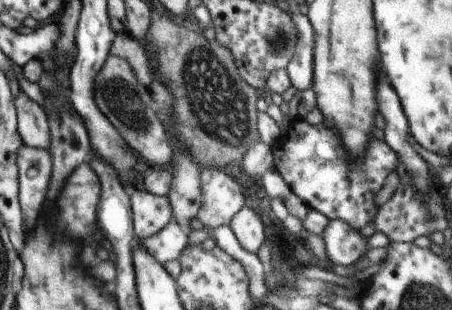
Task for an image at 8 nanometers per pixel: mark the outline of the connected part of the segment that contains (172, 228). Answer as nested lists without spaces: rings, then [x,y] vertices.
[[[174,218],[169,221],[166,227],[163,227],[159,233],[151,235],[146,239],[139,240],[138,244],[151,255],[161,265],[169,261],[179,260],[182,252],[188,246],[188,233],[180,228],[179,223]]]

